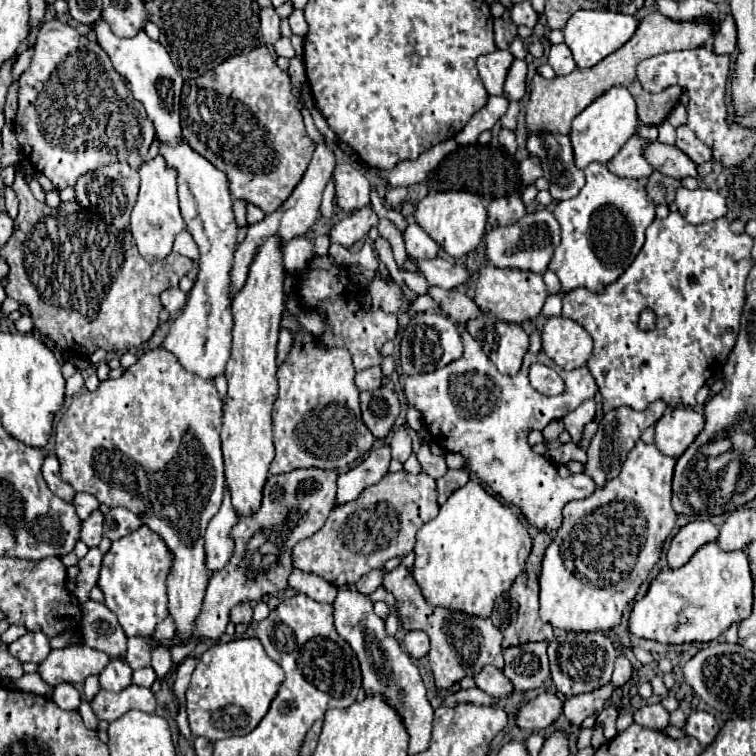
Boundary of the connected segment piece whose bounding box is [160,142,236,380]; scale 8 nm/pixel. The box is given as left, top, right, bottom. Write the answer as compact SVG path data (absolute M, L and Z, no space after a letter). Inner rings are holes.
M164 142L160 144L160 154L164 154L168 166L178 170L178 196L180 196L180 210L184 214L186 220L186 228L192 232L198 248L200 248L200 272L198 278L194 282L194 288L190 290L190 298L184 306L184 310L180 312L180 316L174 320L168 336L162 342L162 348L166 348L168 352L172 352L178 362L190 372L196 374L204 380L214 380L216 376L224 374L224 366L230 358L230 330L232 330L232 310L230 310L230 294L228 294L228 286L230 286L230 270L232 270L232 254L236 248L236 220L234 220L234 212L232 212L232 196L228 190L228 178L224 178L224 174L220 174L220 170L216 170L216 166L212 166L206 158L200 158L200 154L196 154L186 142L182 142L180 146L172 148L172 146L164 146Z

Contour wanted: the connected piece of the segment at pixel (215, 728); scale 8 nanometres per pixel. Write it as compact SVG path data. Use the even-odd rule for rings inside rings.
M240 638L210 646L202 654L186 692L192 736L204 736L210 742L218 742L222 738L252 732L260 718L264 718L268 712L268 706L276 696L276 690L280 690L282 680L284 672L264 652L258 638Z

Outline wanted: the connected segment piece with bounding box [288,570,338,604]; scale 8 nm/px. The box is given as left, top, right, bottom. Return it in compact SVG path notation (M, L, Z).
M294 570L290 574L288 585L296 588L302 594L308 594L310 598L314 598L318 602L328 602L328 604L332 604L338 594L338 588L334 584L326 582L324 578L320 578L316 574L306 574L302 570Z

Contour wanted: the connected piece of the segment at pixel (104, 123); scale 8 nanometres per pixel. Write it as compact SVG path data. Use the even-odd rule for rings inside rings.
M44 22L38 30L34 58L20 76L20 102L14 132L30 164L58 190L74 186L82 174L98 170L112 160L126 160L132 168L140 168L154 140L154 126L144 106L134 100L126 80L114 70L108 54L96 40L88 40L64 22Z

